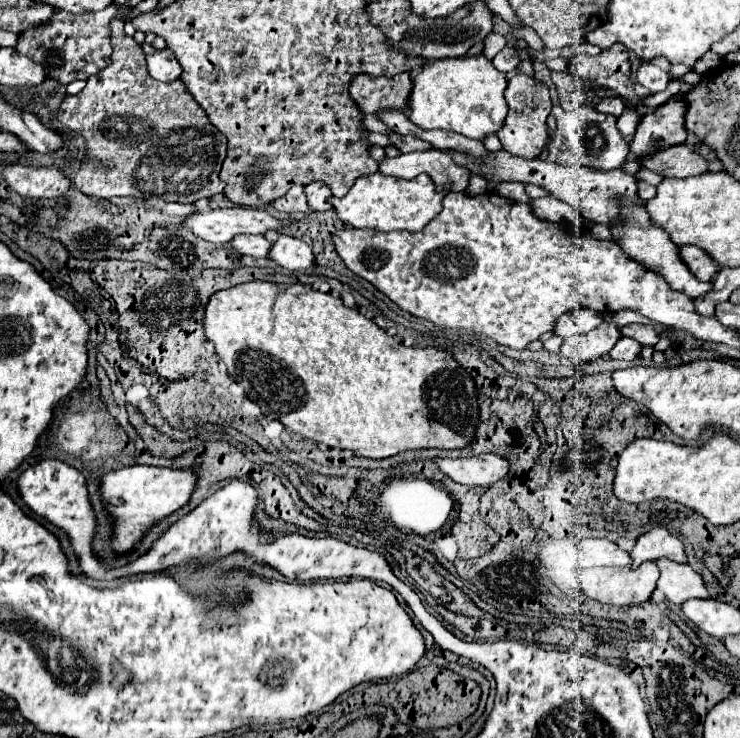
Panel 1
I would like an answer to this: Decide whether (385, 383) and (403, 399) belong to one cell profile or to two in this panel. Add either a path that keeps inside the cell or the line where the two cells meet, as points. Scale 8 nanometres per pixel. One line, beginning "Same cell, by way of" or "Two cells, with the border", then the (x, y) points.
Same cell, by way of (396, 392)

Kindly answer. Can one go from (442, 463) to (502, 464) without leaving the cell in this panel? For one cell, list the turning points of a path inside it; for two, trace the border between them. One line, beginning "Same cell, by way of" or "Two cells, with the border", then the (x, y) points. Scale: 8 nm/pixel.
Same cell, by way of (471, 473), (489, 470)

